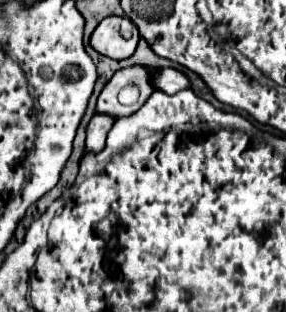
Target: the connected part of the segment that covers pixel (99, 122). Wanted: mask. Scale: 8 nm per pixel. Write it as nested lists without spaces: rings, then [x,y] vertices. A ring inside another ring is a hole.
[[[95,115],[87,127],[87,153],[89,151],[101,151],[105,147],[105,137],[109,133],[109,129],[113,127],[115,117],[111,115]]]

